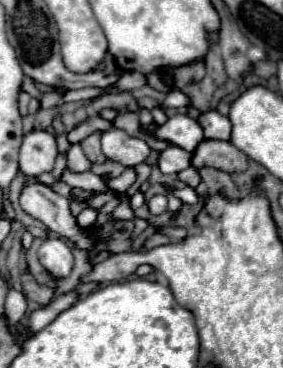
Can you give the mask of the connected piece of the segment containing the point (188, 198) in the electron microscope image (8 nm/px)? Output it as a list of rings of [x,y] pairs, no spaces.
[[[166,187],[166,189],[170,189],[170,191],[172,191],[176,197],[180,197],[184,203],[196,205],[196,203],[202,201],[202,197],[196,193],[194,187],[184,187],[184,189],[172,189],[172,187]]]

